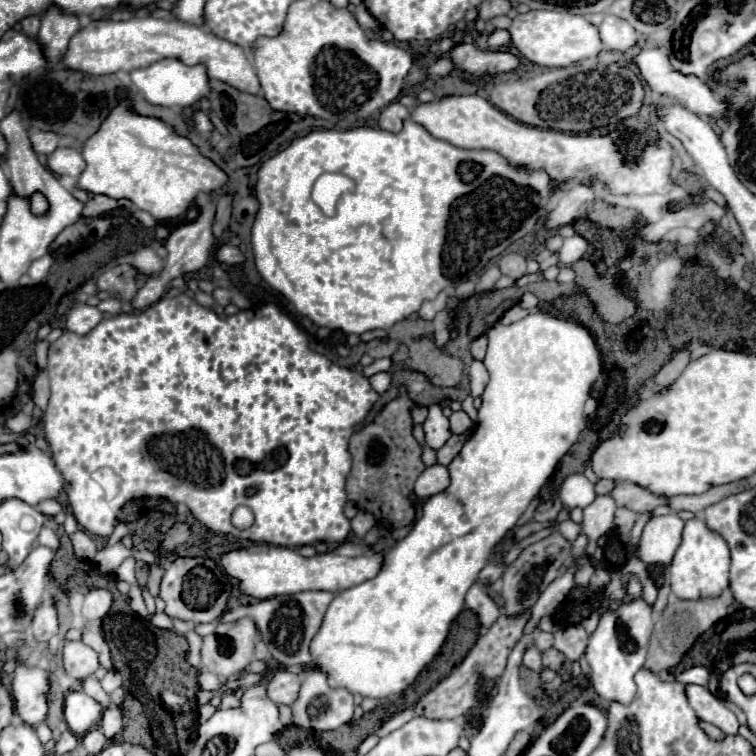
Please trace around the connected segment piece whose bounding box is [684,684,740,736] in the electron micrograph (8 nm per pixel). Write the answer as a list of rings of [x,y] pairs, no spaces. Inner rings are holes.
[[[686,684],[684,692],[686,692],[686,698],[688,698],[688,702],[694,708],[698,718],[718,726],[720,730],[724,730],[730,736],[738,734],[740,722],[738,722],[736,714],[732,710],[728,710],[706,686]]]

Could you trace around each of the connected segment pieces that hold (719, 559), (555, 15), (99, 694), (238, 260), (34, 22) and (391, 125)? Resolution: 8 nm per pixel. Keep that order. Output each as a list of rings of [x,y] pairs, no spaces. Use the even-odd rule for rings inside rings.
[[[692,518],[684,526],[682,544],[678,546],[674,560],[668,568],[668,584],[672,592],[682,600],[696,600],[704,596],[720,596],[724,588],[728,588],[728,568],[730,568],[730,552],[726,540],[710,530],[702,518]]]
[[[530,10],[526,14],[518,14],[512,20],[508,32],[510,42],[522,54],[522,58],[544,68],[562,68],[568,64],[576,64],[580,60],[594,58],[602,50],[598,30],[584,16],[572,16],[566,12]]]
[[[90,676],[88,680],[84,680],[84,692],[88,694],[88,696],[92,696],[98,704],[100,704],[100,716],[106,712],[106,708],[112,704],[112,700],[110,700],[110,696],[102,690],[102,686],[100,686],[100,682],[94,678],[94,676]]]
[[[226,244],[226,246],[222,246],[218,250],[218,260],[220,262],[226,262],[226,264],[244,264],[246,258],[244,258],[244,254],[238,248]]]
[[[30,16],[30,18],[24,18],[20,24],[22,24],[22,32],[28,38],[36,40],[36,34],[38,34],[38,28],[40,28],[40,18],[38,16]]]
[[[392,102],[388,108],[384,108],[384,112],[380,112],[380,128],[392,134],[398,134],[404,126],[404,120],[410,118],[410,110],[406,106],[402,106],[400,102]]]

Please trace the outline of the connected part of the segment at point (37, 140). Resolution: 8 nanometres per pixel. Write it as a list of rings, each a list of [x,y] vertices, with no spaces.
[[[34,132],[30,136],[30,140],[32,140],[32,146],[38,154],[50,154],[58,148],[60,134],[56,134],[56,132]]]

